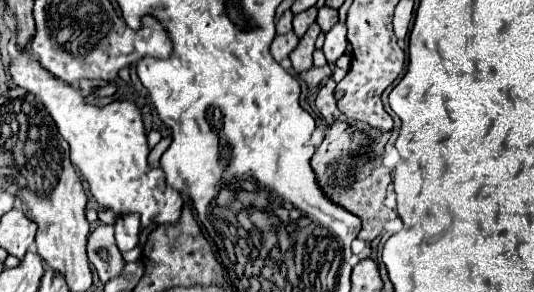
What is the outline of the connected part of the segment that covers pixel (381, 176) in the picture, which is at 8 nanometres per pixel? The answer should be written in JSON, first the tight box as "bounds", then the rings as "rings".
{"bounds":[312,121,396,241],"rings":[[[336,121],[326,131],[322,145],[316,149],[316,153],[312,157],[312,169],[318,177],[318,183],[324,189],[324,193],[328,197],[332,197],[334,203],[342,205],[344,209],[352,211],[354,215],[358,215],[362,219],[360,239],[372,241],[374,237],[378,237],[382,233],[384,223],[396,217],[396,211],[392,211],[384,205],[386,189],[392,181],[390,169],[384,167],[380,159],[376,159],[376,161],[368,159],[366,151],[362,149],[362,145],[366,145],[366,143],[368,143],[366,135],[362,135],[360,131],[352,129],[350,125],[346,125],[342,121]]]}

